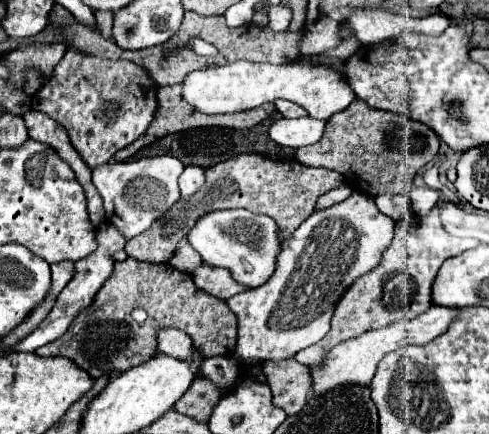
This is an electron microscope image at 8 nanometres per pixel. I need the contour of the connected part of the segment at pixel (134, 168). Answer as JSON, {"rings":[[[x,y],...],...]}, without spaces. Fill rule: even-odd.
{"rings":[[[172,155],[122,163],[110,161],[92,169],[92,183],[104,201],[106,221],[110,221],[126,237],[126,241],[142,231],[148,231],[150,225],[180,199],[178,177],[182,171],[184,165]]]}

